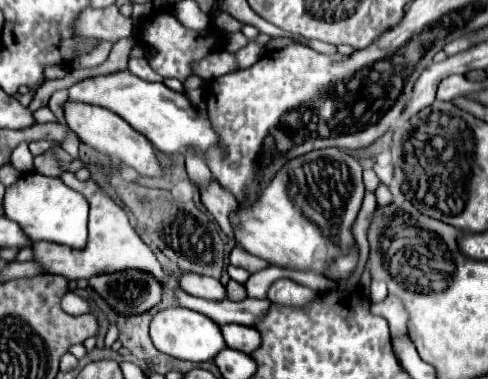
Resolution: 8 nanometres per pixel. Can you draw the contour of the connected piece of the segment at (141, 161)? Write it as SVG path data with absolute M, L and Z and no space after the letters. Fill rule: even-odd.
M70 99L64 101L62 109L64 109L64 119L66 119L68 127L80 137L82 143L98 149L100 153L104 153L112 161L120 161L122 165L136 169L144 177L158 177L162 173L152 143L144 135L134 131L116 113L112 113L112 111L108 111L104 107L94 107L94 105L80 103L80 101L70 101Z

